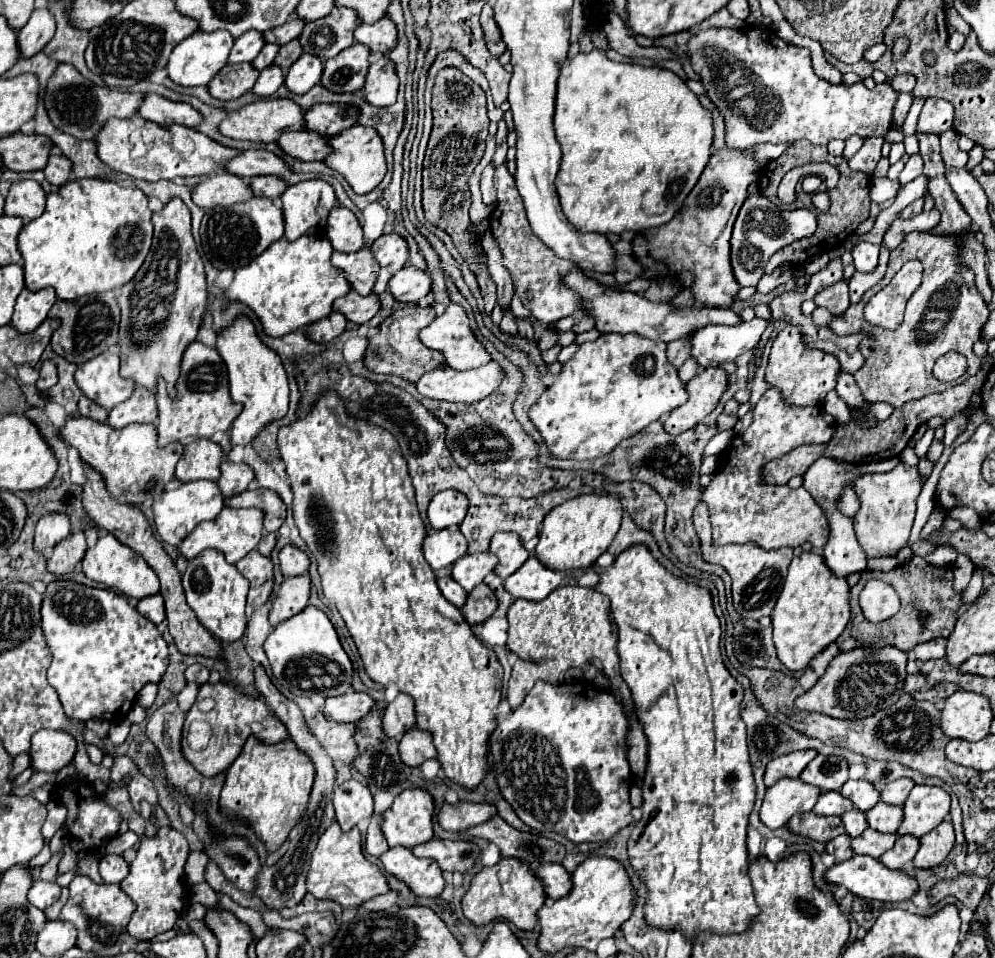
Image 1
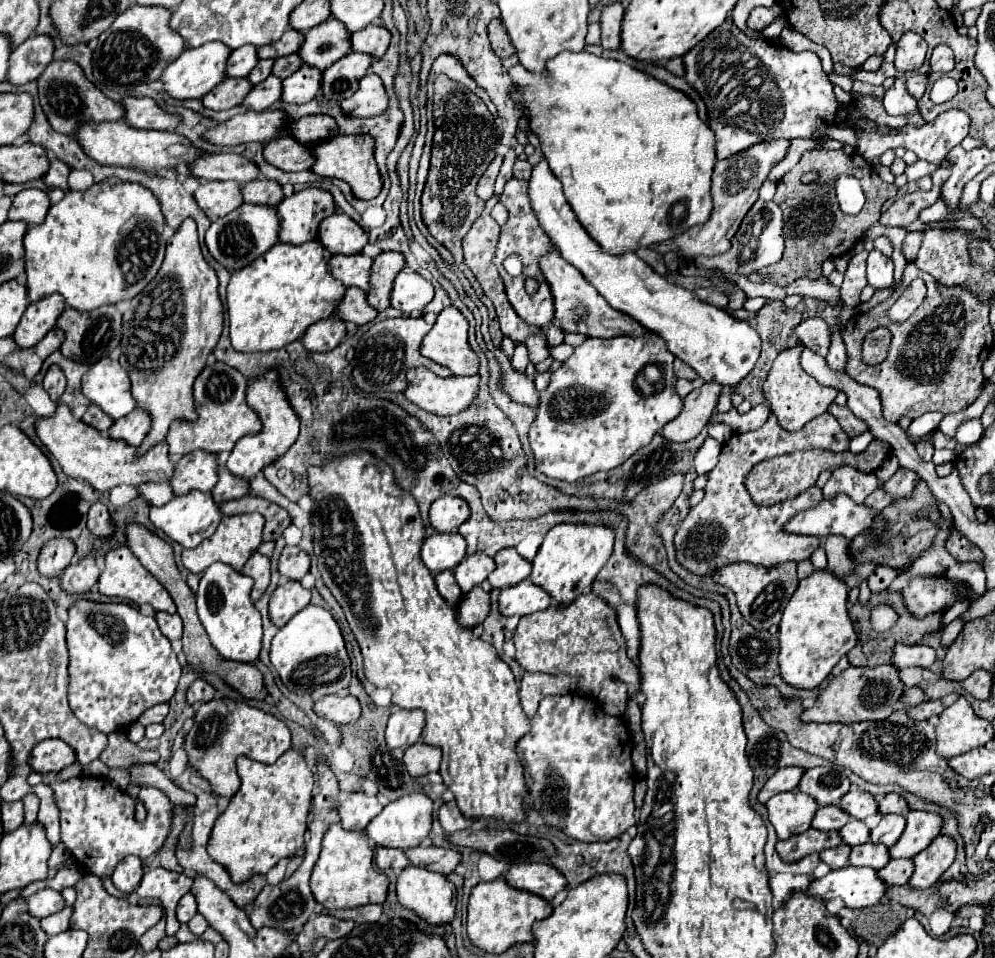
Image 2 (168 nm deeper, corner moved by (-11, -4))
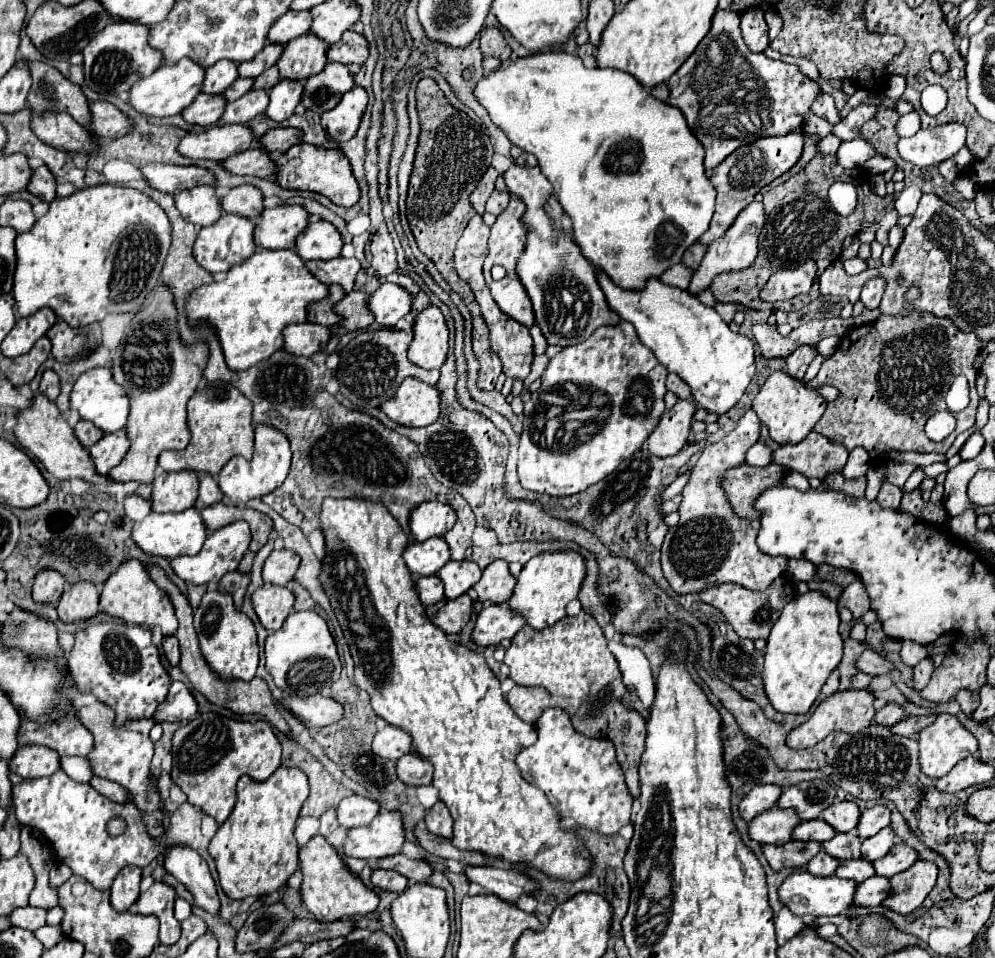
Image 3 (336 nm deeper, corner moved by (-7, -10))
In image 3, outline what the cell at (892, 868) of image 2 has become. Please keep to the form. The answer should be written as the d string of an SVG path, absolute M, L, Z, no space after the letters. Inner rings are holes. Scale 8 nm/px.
M873 875L871 879L863 881L861 885L857 885L857 895L855 895L855 905L881 905L887 895L891 891L891 883L887 877L881 875Z

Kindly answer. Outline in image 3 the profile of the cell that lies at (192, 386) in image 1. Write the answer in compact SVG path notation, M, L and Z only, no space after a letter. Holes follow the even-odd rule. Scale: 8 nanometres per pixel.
M213 381L203 383L195 395L187 403L187 423L191 429L191 441L181 451L163 451L159 455L159 465L165 471L207 471L207 473L219 473L221 467L233 457L243 455L245 459L251 459L253 455L253 425L251 425L251 403L237 391L237 387L231 387L231 383L225 381Z

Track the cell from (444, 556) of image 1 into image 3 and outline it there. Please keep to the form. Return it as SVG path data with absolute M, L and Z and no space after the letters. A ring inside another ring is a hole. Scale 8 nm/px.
M431 537L429 541L409 545L403 553L403 559L415 577L423 577L437 573L451 559L451 553L443 537Z

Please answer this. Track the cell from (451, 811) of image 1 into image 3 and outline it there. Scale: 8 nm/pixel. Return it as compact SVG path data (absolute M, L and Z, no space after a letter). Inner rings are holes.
M437 801L429 809L429 813L425 817L425 823L427 823L427 829L433 835L447 837L447 839L453 837L453 819L451 819L451 813L449 813L449 809L447 809L447 805L443 801Z

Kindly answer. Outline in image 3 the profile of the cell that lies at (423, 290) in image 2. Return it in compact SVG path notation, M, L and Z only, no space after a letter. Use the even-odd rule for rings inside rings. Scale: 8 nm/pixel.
M383 283L369 299L369 309L373 309L377 323L393 327L401 317L405 317L413 307L413 295L395 283Z

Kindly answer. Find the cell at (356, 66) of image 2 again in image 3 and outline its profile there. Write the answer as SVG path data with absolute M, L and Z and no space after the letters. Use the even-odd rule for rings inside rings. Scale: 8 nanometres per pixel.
M329 63L321 75L313 75L313 79L305 81L305 95L301 103L311 111L323 113L333 109L353 87L355 79L349 67L341 63Z

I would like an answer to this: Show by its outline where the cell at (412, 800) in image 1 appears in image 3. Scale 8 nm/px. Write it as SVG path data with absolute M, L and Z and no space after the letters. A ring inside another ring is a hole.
M393 809L381 811L367 827L349 829L343 851L347 857L383 859L401 853L403 843L405 843L403 813Z

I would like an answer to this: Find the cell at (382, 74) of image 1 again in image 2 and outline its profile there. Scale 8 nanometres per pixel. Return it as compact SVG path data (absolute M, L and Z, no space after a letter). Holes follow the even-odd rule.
M369 71L361 79L359 89L341 103L341 109L351 117L359 117L359 119L381 115L387 109L387 95L381 79Z

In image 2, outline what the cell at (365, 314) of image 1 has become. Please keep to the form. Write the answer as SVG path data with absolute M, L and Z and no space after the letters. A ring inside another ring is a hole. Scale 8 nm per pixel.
M347 287L345 297L341 299L341 305L337 305L335 309L335 315L337 311L339 311L339 319L355 321L357 325L365 325L377 317L377 311L371 309L367 303L365 291L353 289L353 287Z

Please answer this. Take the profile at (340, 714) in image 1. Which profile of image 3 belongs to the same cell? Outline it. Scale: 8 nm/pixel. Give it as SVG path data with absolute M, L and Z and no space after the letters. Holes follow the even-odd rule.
M289 697L283 699L283 705L305 723L305 727L327 727L343 719L343 707L331 697Z

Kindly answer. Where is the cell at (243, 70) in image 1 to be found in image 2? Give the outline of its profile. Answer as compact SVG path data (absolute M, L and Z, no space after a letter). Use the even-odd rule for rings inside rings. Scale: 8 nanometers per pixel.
M243 77L225 79L225 81L221 81L221 85L217 85L217 89L213 89L213 93L207 93L201 101L207 109L225 111L235 105L241 105L249 91L251 91L251 83L247 79L243 79Z

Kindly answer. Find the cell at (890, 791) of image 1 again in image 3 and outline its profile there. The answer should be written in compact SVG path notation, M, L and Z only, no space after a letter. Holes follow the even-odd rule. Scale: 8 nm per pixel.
M875 805L861 813L861 819L857 825L857 835L861 839L867 839L867 837L875 835L879 829L887 827L889 823L891 823L891 811L885 805Z

